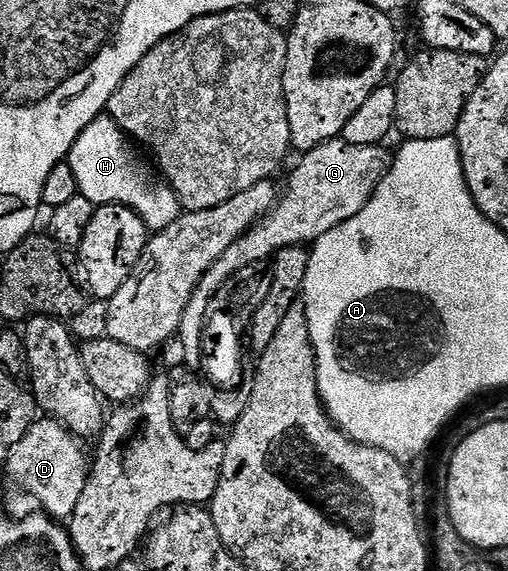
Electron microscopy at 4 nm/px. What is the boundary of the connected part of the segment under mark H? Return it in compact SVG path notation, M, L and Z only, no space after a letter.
M105 113L86 125L78 141L74 141L66 162L77 179L79 194L97 205L117 203L129 207L131 211L138 213L138 217L142 217L149 232L155 233L174 225L182 208L179 197L167 179L139 153L141 154L137 144Z

